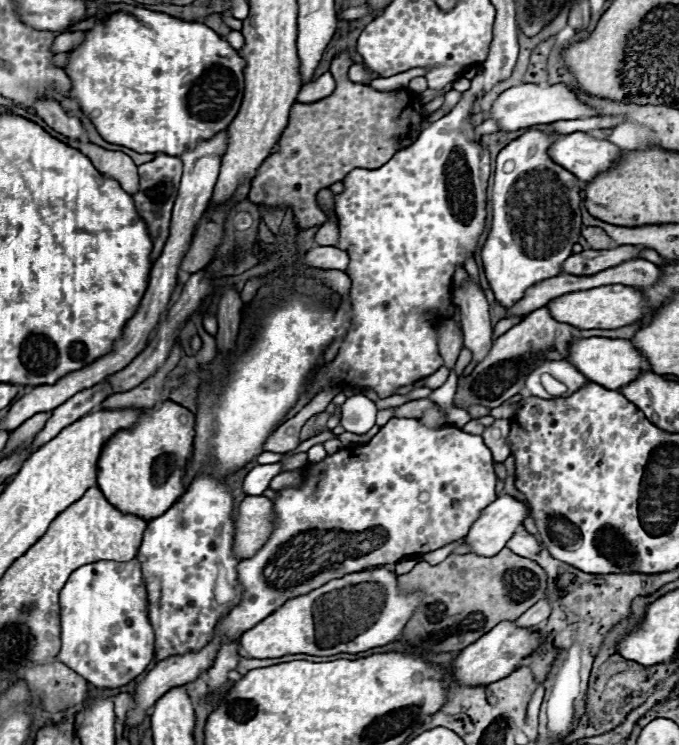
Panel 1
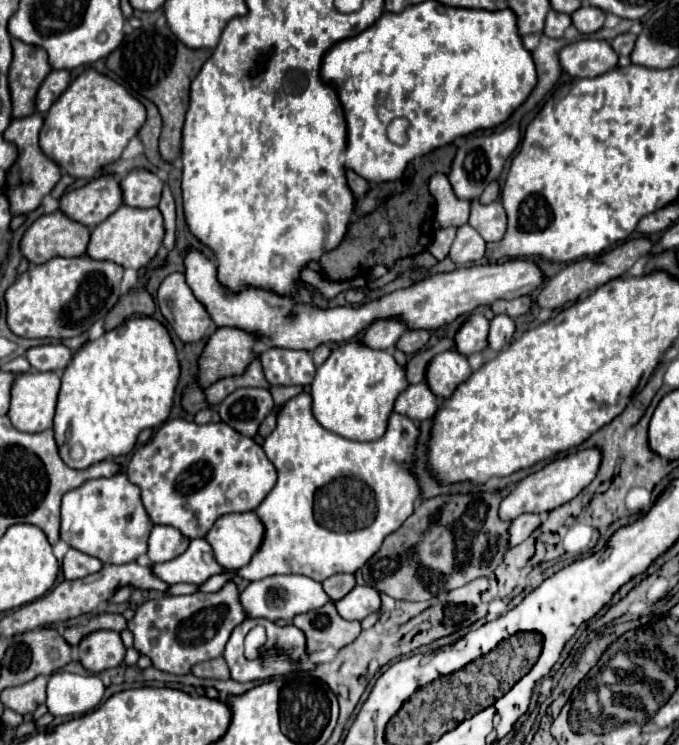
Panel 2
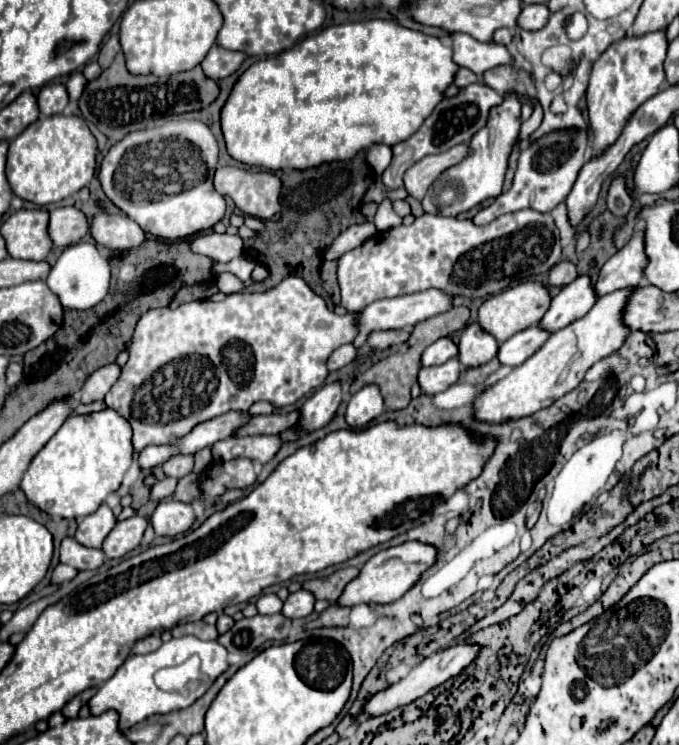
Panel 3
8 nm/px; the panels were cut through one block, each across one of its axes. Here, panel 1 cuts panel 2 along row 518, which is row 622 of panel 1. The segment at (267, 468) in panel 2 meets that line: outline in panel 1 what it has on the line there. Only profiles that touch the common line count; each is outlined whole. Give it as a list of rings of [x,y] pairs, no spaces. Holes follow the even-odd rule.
[[[198,476],[170,510],[166,510],[162,516],[148,522],[148,528],[142,538],[142,546],[138,550],[138,558],[142,564],[142,578],[148,590],[148,616],[156,634],[154,656],[158,658],[158,662],[168,656],[200,650],[210,642],[216,622],[232,608],[232,606],[218,604],[214,598],[214,582],[222,566],[226,568],[226,580],[236,588],[240,596],[242,590],[236,582],[236,564],[242,558],[236,558],[232,554],[232,538],[234,538],[232,494],[224,482],[214,480],[212,476]]]

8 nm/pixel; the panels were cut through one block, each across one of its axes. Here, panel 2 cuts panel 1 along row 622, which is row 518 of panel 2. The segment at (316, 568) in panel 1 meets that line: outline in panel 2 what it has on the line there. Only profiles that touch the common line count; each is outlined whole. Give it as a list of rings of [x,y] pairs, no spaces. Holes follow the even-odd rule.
[[[254,512],[220,516],[204,540],[212,546],[224,568],[240,568],[250,562],[264,536],[262,522]]]

